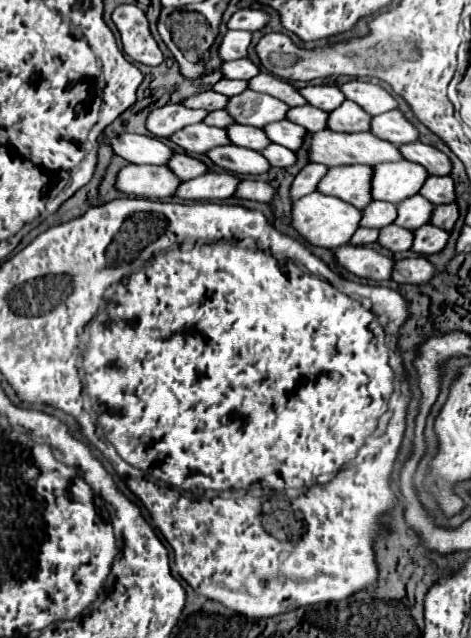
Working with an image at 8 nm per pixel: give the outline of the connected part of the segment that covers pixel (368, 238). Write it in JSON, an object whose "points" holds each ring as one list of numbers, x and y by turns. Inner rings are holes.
{"points":[[361,227,359,231,355,231,351,243,353,245,371,245,377,239,379,239,379,231,377,229,365,229,365,227]]}

